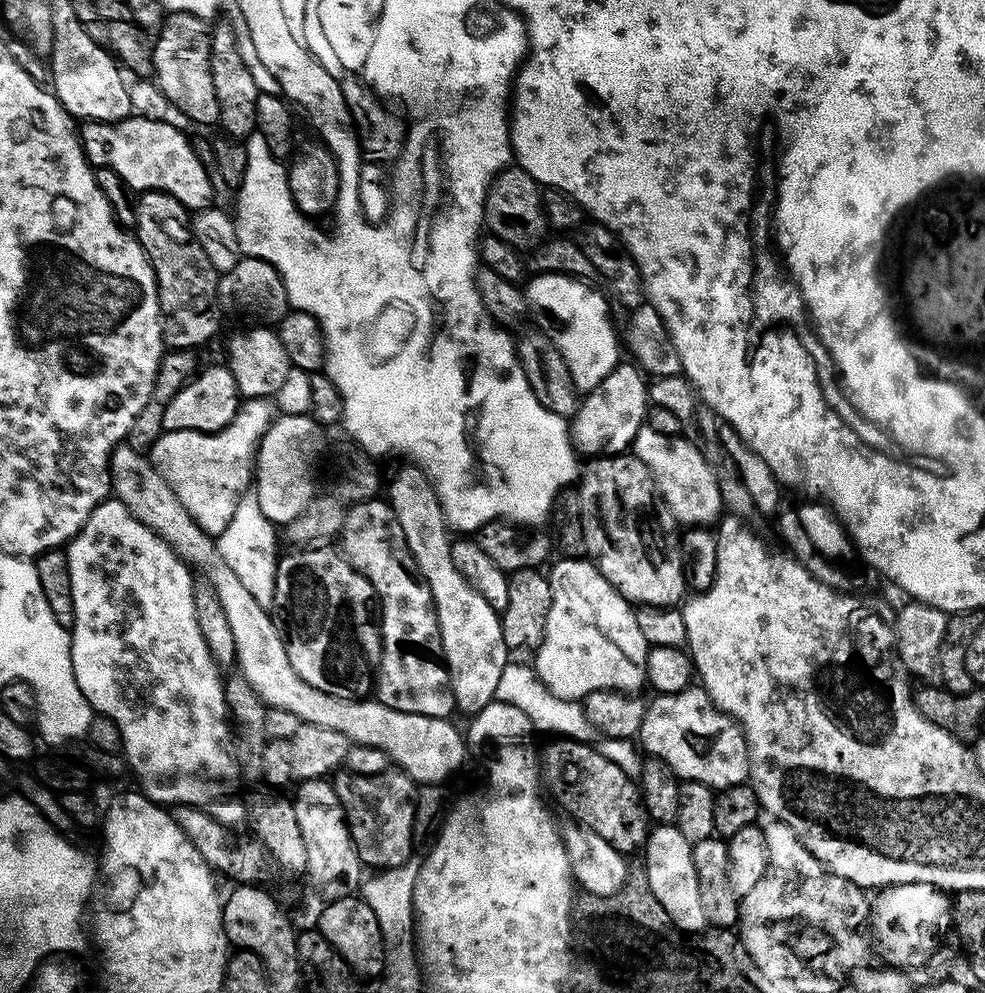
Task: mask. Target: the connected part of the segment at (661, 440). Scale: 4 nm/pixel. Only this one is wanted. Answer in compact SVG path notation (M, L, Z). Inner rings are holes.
M651 426L641 428L636 435L634 454L650 470L668 504L668 509L677 521L684 526L712 526L721 519L724 503L720 497L720 487L716 481L717 473L711 464L702 458L700 451L687 438L671 440Z

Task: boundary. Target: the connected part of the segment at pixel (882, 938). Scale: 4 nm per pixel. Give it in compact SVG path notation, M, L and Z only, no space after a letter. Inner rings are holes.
M926 882L890 884L875 893L870 904L870 932L880 943L892 966L924 966L954 920L954 904L949 893Z

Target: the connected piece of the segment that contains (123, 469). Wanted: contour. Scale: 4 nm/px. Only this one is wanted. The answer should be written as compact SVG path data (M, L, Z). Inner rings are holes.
M124 442L112 452L110 471L112 474L111 495L127 505L130 514L134 514L134 518L138 518L138 522L142 522L142 526L146 526L151 532L157 532L180 560L195 569L197 573L200 571L199 575L212 588L222 610L226 612L226 622L230 624L230 634L234 636L234 650L236 651L234 664L235 667L240 667L240 676L244 679L241 681L247 688L254 690L254 694L258 694L258 698L265 706L286 710L287 713L294 714L301 724L321 723L322 693L314 686L302 682L302 678L298 678L298 674L294 674L294 668L290 666L290 660L286 658L286 650L280 640L280 635L272 625L269 609L242 586L241 579L234 574L233 570L230 570L230 562L219 552L217 541L210 534L206 534L202 530L202 526L198 526L198 522L194 522L194 518L190 518L186 506L182 506L182 502L178 502L174 490L170 490L166 478L162 478L155 463L145 453L132 449L128 442Z

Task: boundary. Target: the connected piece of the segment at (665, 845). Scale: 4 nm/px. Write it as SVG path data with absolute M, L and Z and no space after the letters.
M675 823L656 824L648 833L642 849L644 868L642 874L648 880L650 890L672 923L684 934L695 934L709 927L706 910L702 910L702 898L698 894L698 874L694 874L692 845L676 829Z

